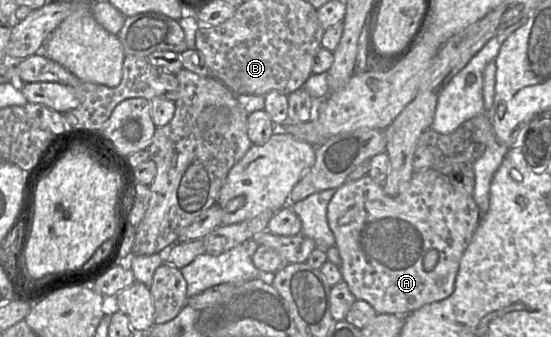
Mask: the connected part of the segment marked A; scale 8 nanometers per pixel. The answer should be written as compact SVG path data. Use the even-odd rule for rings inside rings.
M431 167L426 170L415 171L409 182L407 182L405 189L396 196L387 195L383 190L383 186L376 183L368 174L356 181L346 181L336 190L331 198L327 207L327 219L335 237L335 246L338 248L342 260L340 266L342 280L347 283L355 299L368 302L377 314L387 313L405 316L424 305L444 300L453 293L460 260L479 225L481 212L472 195L458 191L446 175ZM432 249L438 251L438 261L431 270L426 270L423 260L426 253Z

